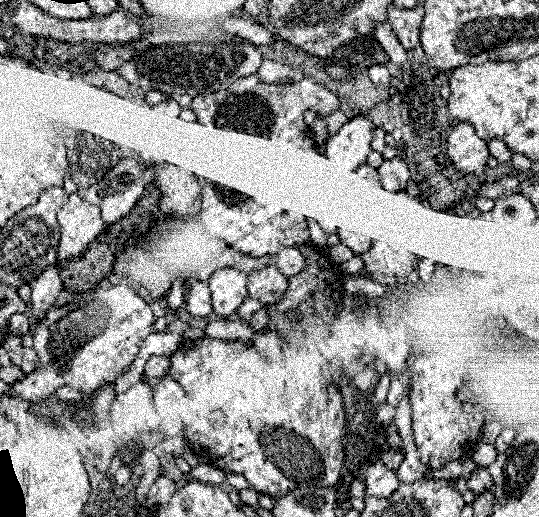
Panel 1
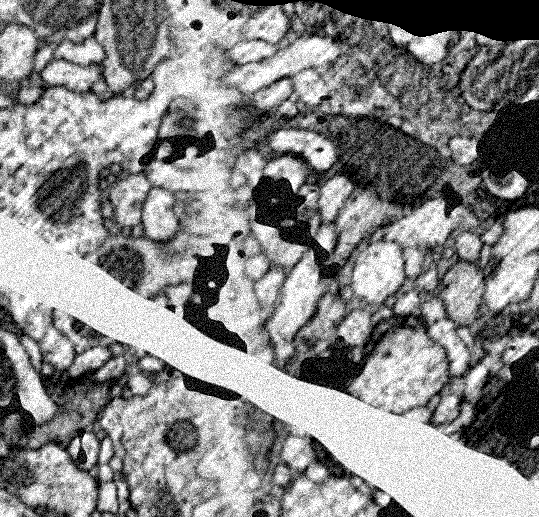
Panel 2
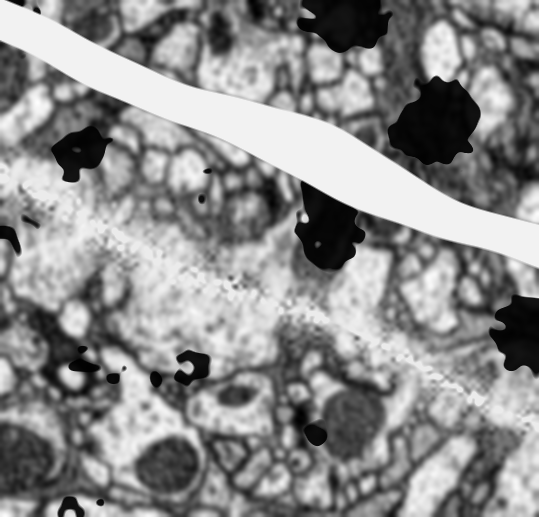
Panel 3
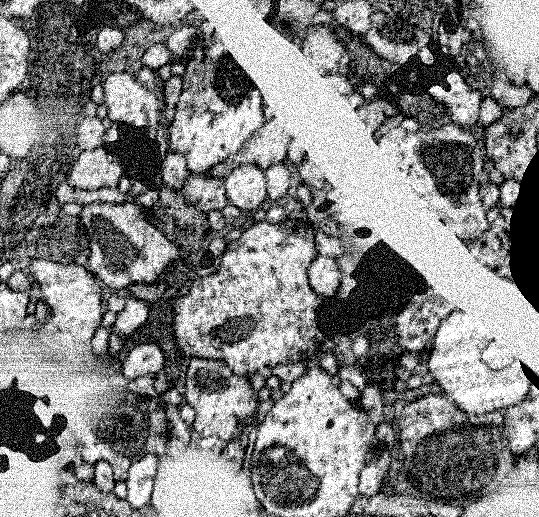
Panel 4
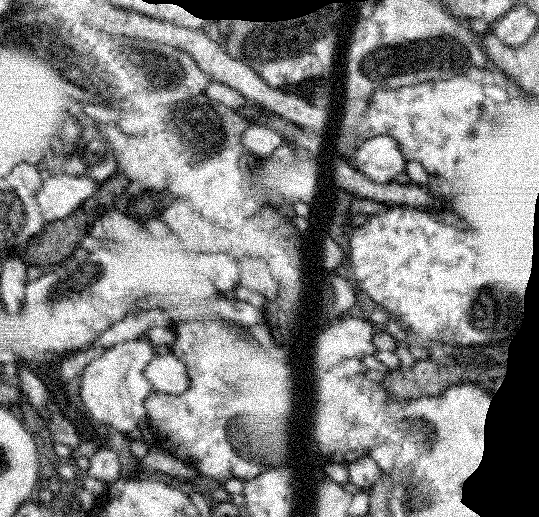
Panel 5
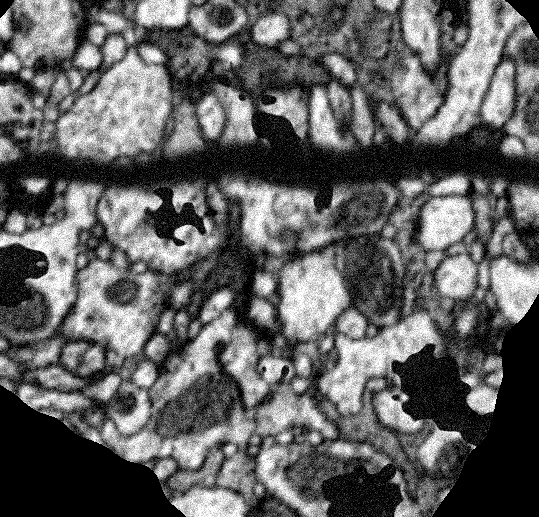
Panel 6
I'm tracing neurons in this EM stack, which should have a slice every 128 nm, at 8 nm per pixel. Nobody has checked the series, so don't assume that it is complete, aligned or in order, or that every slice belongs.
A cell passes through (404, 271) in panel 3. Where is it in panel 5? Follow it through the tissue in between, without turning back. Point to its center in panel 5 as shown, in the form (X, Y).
(382, 341)

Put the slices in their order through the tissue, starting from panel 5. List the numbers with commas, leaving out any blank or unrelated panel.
5, 1, 4, 3, 6, 2

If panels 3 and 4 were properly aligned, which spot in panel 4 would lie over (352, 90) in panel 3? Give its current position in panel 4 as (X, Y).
(104, 163)

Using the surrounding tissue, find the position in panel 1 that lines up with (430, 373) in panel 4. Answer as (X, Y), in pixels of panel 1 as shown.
(81, 492)

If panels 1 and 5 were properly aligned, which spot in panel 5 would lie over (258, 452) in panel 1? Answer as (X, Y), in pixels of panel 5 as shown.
(220, 436)

